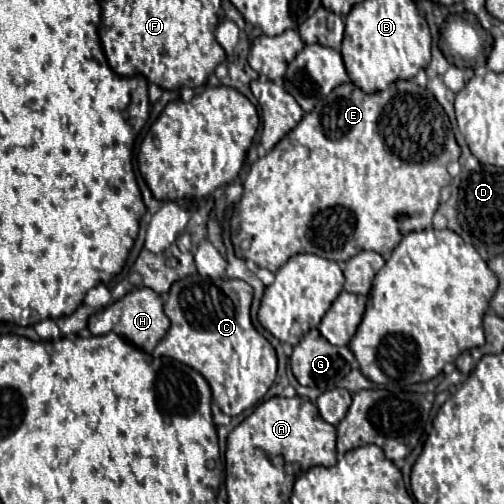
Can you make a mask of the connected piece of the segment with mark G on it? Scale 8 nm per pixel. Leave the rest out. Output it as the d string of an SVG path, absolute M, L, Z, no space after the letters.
M311 328L305 338L293 348L293 356L291 356L291 370L295 374L295 378L299 380L299 384L303 386L315 386L319 390L329 390L329 388L335 388L351 370L353 366L357 368L357 360L353 356L353 352L345 346L345 348L339 348L339 346L333 346L329 344L317 328Z

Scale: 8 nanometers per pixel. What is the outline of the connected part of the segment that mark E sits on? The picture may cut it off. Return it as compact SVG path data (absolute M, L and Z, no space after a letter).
M399 80L393 86L389 86L387 90L375 92L375 94L365 94L351 82L341 84L329 96L319 100L319 104L315 104L315 110L305 114L303 120L283 140L279 140L279 144L265 158L259 158L251 166L251 170L243 182L243 196L235 204L235 210L231 216L231 232L233 232L231 242L235 248L235 256L241 260L251 260L255 266L267 268L271 272L277 272L277 268L281 268L291 256L301 254L301 252L309 252L309 254L315 254L315 256L321 256L327 260L335 260L335 262L345 262L345 260L353 258L355 254L359 254L361 250L373 250L373 252L379 252L383 258L387 258L393 252L395 244L399 244L399 240L407 232L425 230L431 226L431 218L439 206L441 188L451 182L447 164L455 162L459 156L461 156L461 148L455 142L451 122L449 122L447 114L443 112L441 104L435 100L435 96L431 96L429 90L417 86L413 80Z

